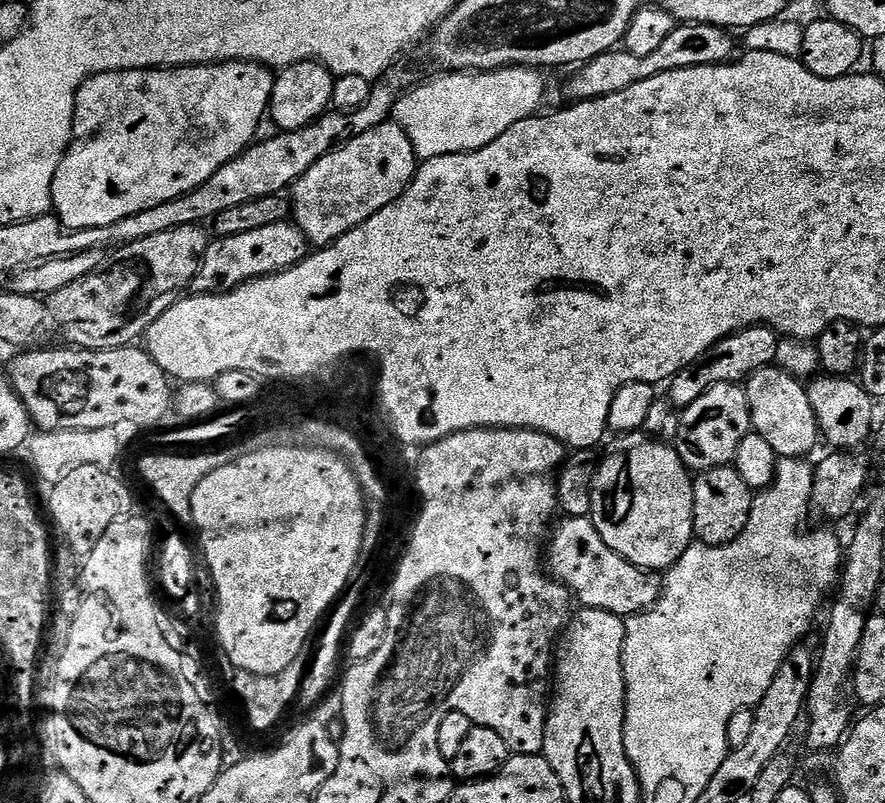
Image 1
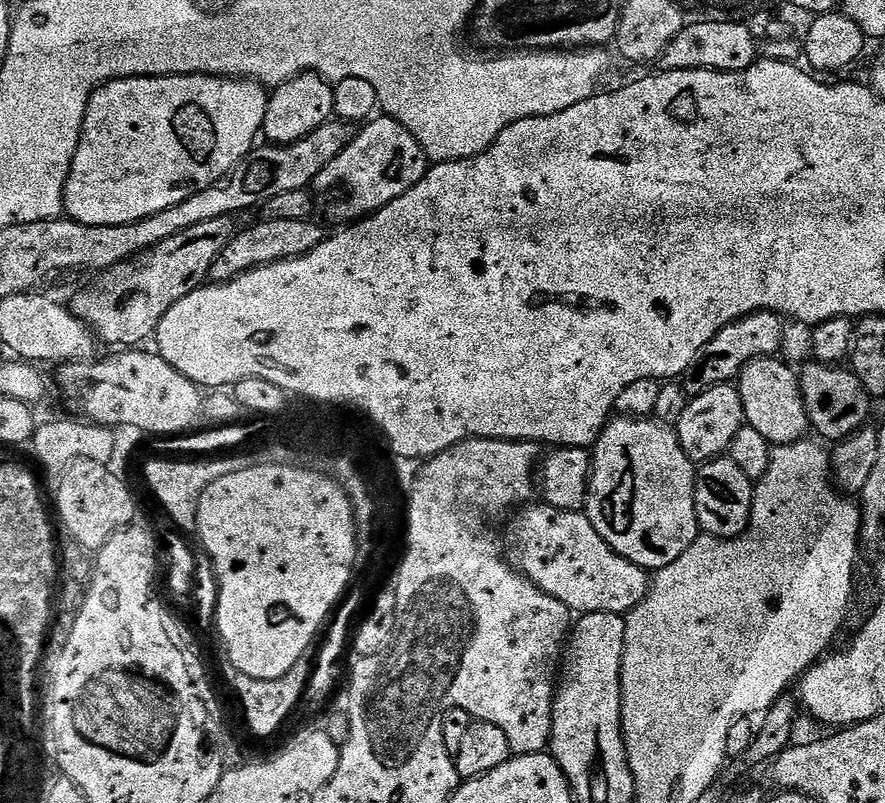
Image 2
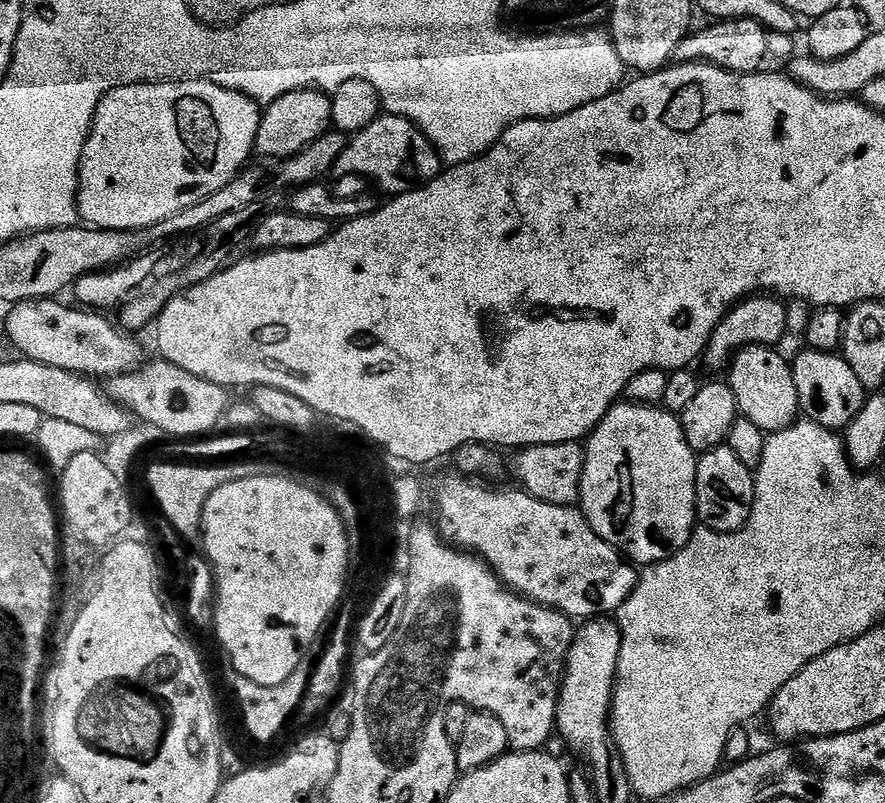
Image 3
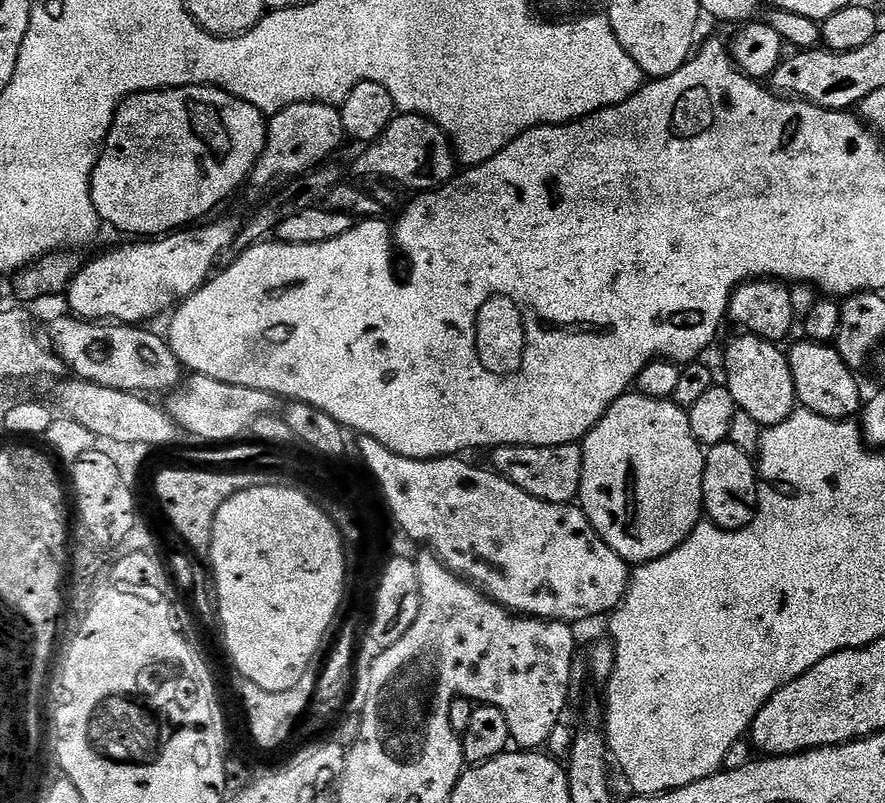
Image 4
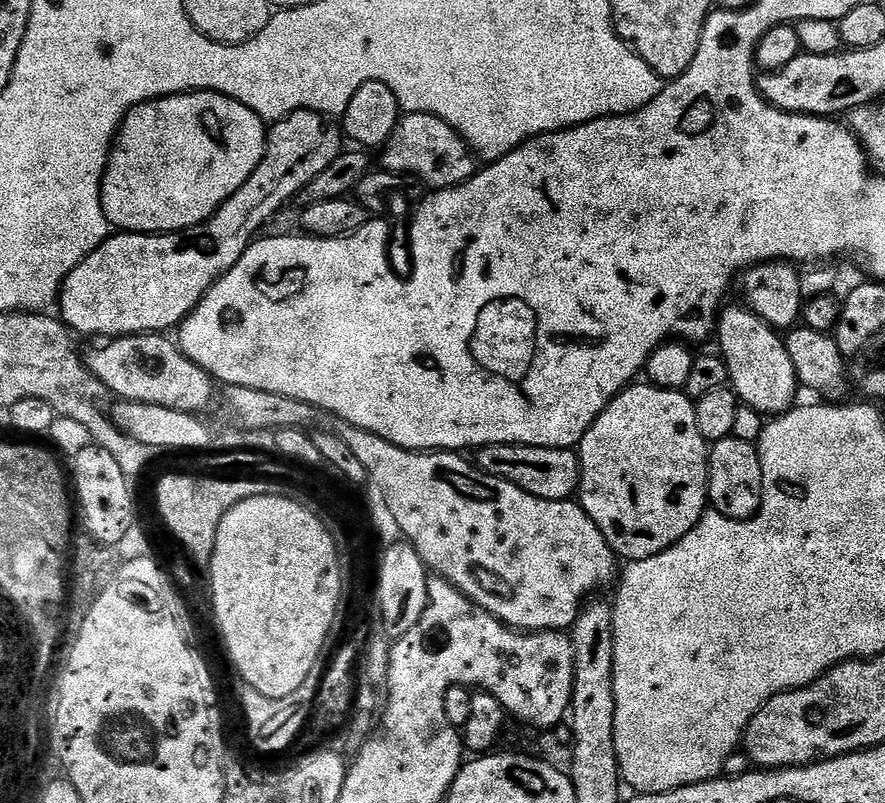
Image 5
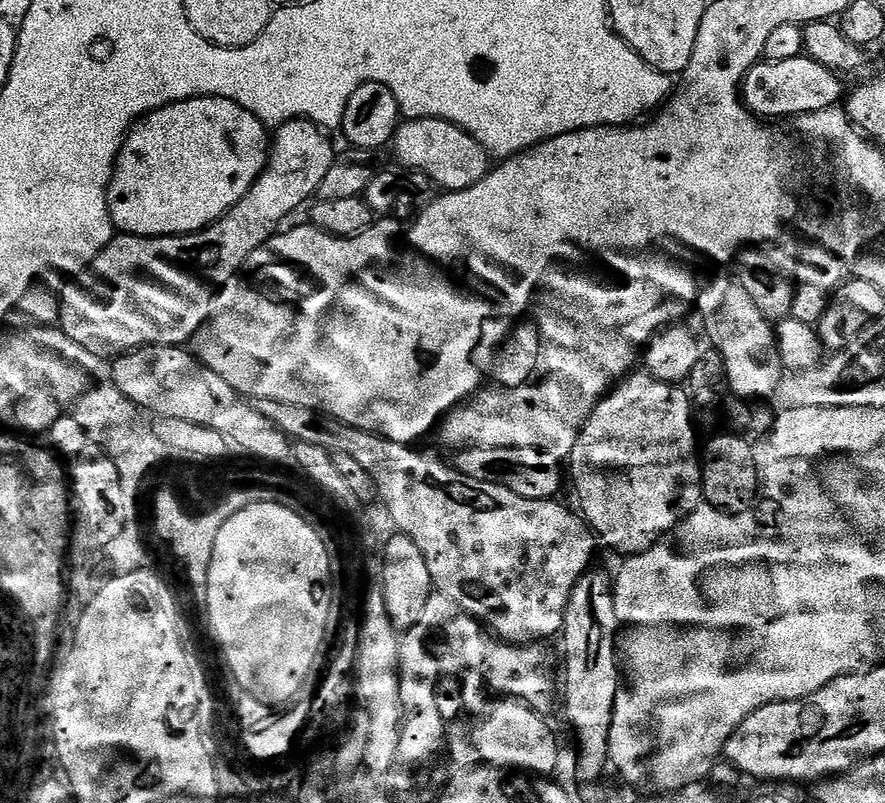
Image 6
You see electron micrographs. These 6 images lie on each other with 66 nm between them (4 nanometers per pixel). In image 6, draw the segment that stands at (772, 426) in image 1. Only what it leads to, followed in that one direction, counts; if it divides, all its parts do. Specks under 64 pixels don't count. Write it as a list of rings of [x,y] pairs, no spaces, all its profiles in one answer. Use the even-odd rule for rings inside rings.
[[[720,276],[717,280],[712,280],[708,285],[701,287],[699,289],[695,307],[697,309],[700,308],[700,316],[704,319],[704,332],[708,335],[707,343],[711,345],[711,347],[715,348],[716,351],[722,354],[722,358],[724,359],[724,374],[726,377],[727,387],[732,387],[731,390],[737,396],[743,396],[745,400],[749,402],[757,402],[756,400],[764,400],[767,398],[775,397],[776,390],[780,385],[780,381],[784,379],[786,375],[786,369],[783,364],[780,363],[780,351],[778,350],[778,346],[776,345],[776,329],[774,327],[773,321],[767,320],[764,317],[764,312],[762,310],[758,310],[758,306],[754,306],[754,302],[750,302],[750,294],[746,294],[746,290],[743,286],[740,285],[739,279],[732,278],[732,280],[727,280],[726,277]]]

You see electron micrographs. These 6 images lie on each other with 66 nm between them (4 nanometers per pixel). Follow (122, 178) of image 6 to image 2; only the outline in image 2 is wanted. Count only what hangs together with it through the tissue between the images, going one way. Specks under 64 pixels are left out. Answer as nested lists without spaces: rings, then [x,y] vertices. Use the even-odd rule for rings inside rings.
[[[135,76],[134,78],[106,81],[100,88],[93,90],[90,102],[86,106],[86,118],[82,126],[78,150],[74,154],[74,162],[70,166],[70,174],[64,187],[65,213],[79,224],[86,226],[122,226],[126,222],[138,222],[142,218],[150,218],[150,214],[158,214],[161,210],[170,210],[170,206],[178,206],[178,202],[186,202],[186,198],[206,190],[206,186],[214,186],[214,182],[218,182],[222,177],[228,175],[233,168],[239,166],[248,157],[253,148],[257,147],[258,137],[264,130],[269,95],[269,89],[265,85],[257,84],[251,78]]]

